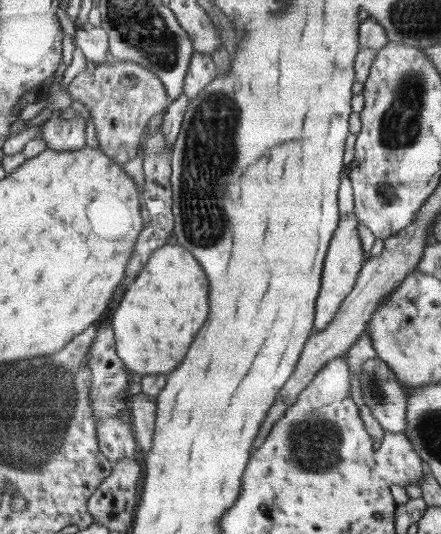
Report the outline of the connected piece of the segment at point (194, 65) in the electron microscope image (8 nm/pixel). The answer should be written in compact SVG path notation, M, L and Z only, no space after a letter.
M195 51L184 82L184 94L191 101L196 99L208 87L208 84L212 84L212 81L216 80L218 75L219 71L212 56Z

